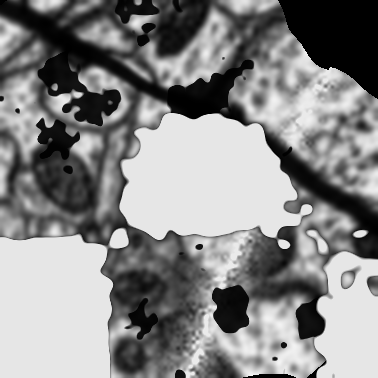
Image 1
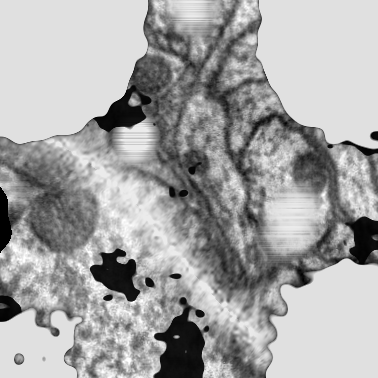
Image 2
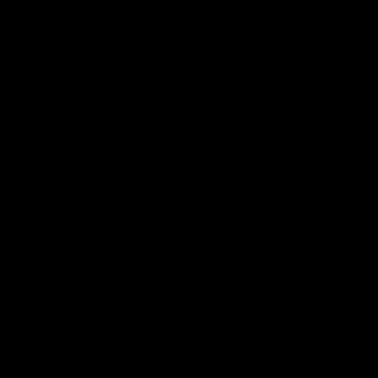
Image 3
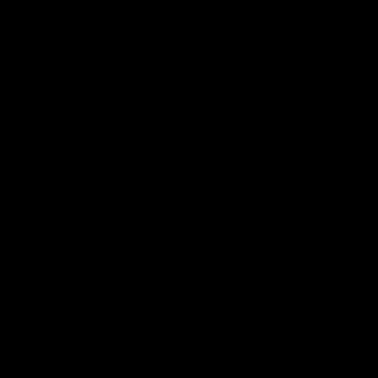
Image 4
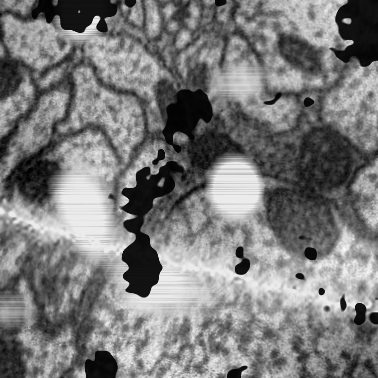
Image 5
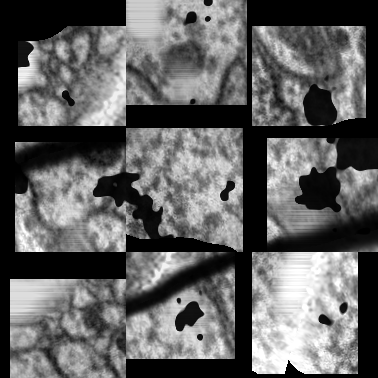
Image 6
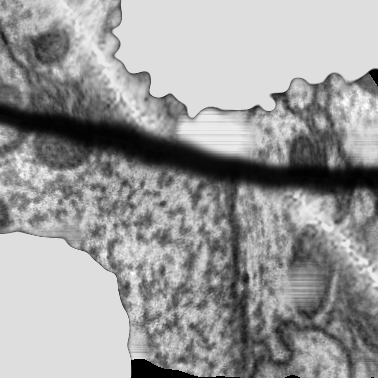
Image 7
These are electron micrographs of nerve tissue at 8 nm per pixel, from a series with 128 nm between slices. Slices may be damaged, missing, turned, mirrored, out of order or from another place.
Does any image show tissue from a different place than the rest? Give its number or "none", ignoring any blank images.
none

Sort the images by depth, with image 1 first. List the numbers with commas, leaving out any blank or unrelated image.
1, 7, 2, 5, 6

